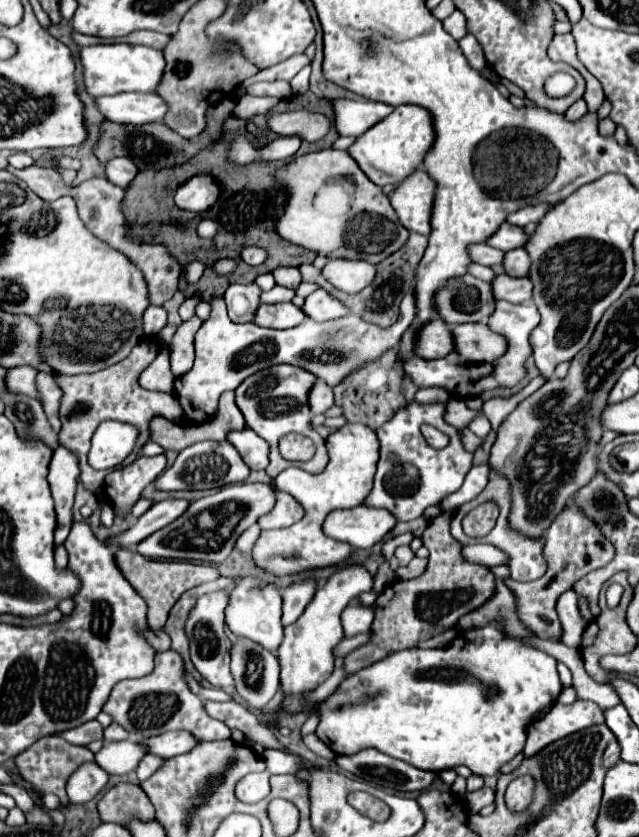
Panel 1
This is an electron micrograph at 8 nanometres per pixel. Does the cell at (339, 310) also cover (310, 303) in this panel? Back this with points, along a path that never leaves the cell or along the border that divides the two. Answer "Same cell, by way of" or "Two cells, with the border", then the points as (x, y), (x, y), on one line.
Same cell, by way of (325, 307)

